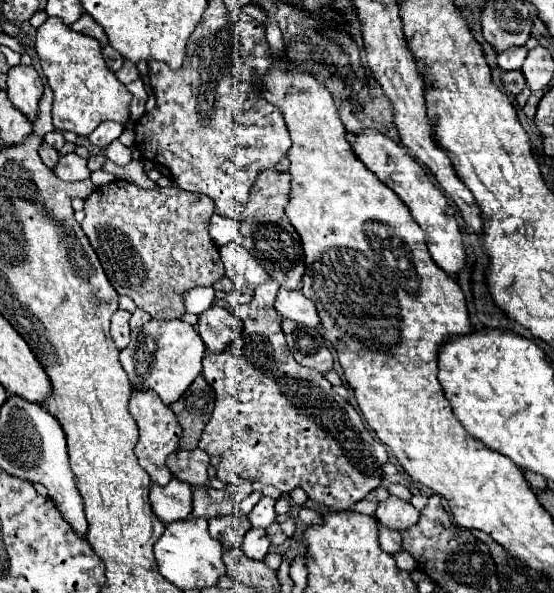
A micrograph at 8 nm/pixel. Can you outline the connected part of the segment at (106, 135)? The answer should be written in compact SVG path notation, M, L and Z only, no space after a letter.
M103 121L91 135L89 135L89 141L97 147L107 147L111 141L119 139L119 135L123 133L123 127L119 123L113 123L113 121Z

